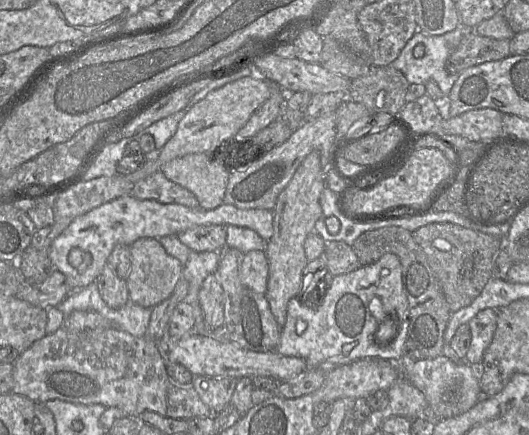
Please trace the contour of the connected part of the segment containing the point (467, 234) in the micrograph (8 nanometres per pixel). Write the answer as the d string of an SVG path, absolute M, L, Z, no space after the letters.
M430 223L412 232L438 280L452 313L470 305L492 277L492 264L501 240L490 234L452 223Z

